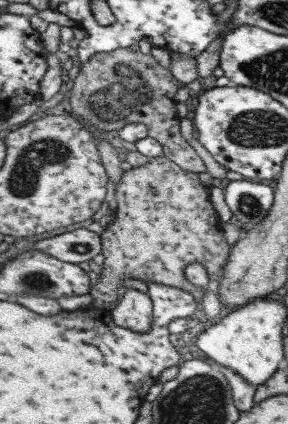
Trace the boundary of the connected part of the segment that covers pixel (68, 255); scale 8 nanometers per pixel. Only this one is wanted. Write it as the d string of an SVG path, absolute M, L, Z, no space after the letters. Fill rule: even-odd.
M85 225L75 226L70 232L38 240L30 245L32 250L39 250L69 264L87 262L102 250L100 235L87 230Z

